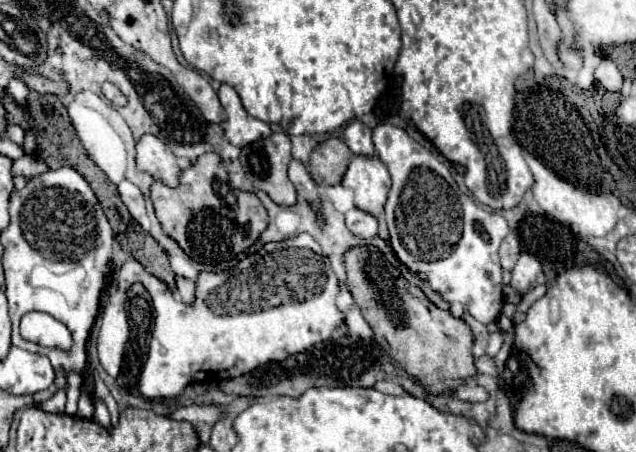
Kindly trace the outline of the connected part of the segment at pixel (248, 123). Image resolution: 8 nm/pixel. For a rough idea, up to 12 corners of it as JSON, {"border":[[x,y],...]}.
{"border":[[221,84],[227,120],[221,126],[233,146],[273,134],[269,124],[245,112],[239,94]]}

